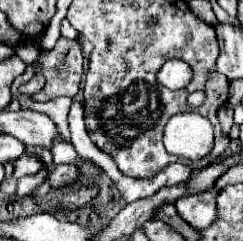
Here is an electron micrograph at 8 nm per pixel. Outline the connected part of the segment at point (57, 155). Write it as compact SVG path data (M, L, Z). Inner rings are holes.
M60 136L56 138L54 146L52 146L52 154L54 154L54 166L56 166L56 160L62 160L62 162L72 162L78 166L78 170L82 168L82 158L76 154L74 146L66 140L62 140Z

